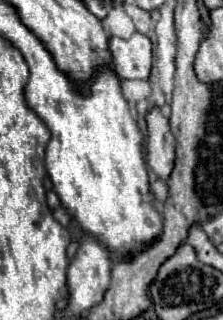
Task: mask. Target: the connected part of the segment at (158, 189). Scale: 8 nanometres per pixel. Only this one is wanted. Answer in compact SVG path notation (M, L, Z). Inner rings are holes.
M157 179L153 183L151 183L150 188L155 201L163 205L168 197L168 188L165 182L161 179Z

